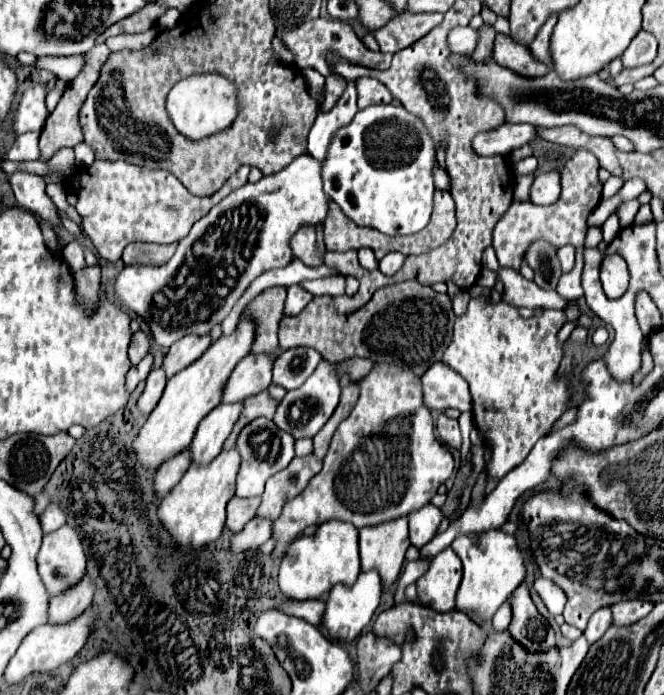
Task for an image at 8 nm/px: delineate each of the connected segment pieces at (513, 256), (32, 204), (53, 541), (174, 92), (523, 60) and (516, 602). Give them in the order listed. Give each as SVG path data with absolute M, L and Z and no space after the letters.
M578 150L562 168L562 196L556 204L550 206L536 206L530 202L514 202L510 210L500 218L500 222L494 228L494 250L498 256L498 262L502 266L520 268L522 252L530 248L536 240L546 240L552 246L560 248L566 244L572 244L574 248L584 248L586 230L588 230L588 216L598 206L602 184L598 180L598 160L594 154L586 150Z
M14 172L10 176L10 184L18 206L32 210L38 218L50 222L52 226L62 226L58 208L54 206L52 198L46 194L46 182L42 180L42 176L30 172Z
M68 524L44 534L36 562L38 574L50 596L66 592L86 576L86 556L80 536Z
M198 74L180 80L168 94L168 116L176 130L192 140L216 134L236 118L236 88L220 74Z
M500 32L494 38L492 56L500 66L506 66L524 76L544 76L550 70L546 64L532 60L532 52L528 52L526 46L514 44L514 40L510 36L500 34Z
M520 584L514 590L512 612L514 612L514 618L508 630L528 650L544 650L556 644L554 630L544 620L544 616L540 616L540 612L536 610L526 584Z

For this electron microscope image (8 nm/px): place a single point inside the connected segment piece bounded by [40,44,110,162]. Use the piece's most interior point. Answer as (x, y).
(62, 129)

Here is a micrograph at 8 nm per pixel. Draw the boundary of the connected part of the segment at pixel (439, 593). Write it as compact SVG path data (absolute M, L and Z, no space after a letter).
M446 548L432 560L428 572L416 580L418 600L436 612L450 612L454 610L454 596L460 580L460 558L452 548Z

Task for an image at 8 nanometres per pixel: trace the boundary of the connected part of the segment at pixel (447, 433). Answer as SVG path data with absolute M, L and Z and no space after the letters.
M440 414L438 420L436 420L436 426L438 426L438 434L440 434L440 438L442 438L448 446L452 446L452 448L460 448L462 438L460 438L458 420L448 418L446 414Z

